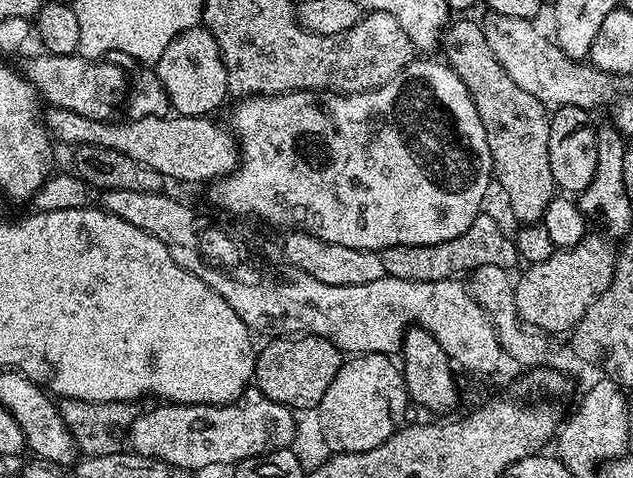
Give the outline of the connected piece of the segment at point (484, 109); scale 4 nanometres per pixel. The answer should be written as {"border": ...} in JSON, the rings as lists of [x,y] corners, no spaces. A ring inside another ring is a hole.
{"border":[[[457,18],[446,27],[443,33],[444,59],[455,74],[467,86],[471,98],[475,102],[475,110],[483,122],[483,130],[487,134],[487,146],[491,150],[493,159],[493,174],[496,183],[501,183],[505,191],[505,200],[513,211],[513,216],[521,224],[536,224],[544,221],[547,206],[555,195],[555,185],[551,174],[551,158],[547,154],[547,138],[549,137],[550,109],[535,94],[527,94],[523,86],[515,83],[515,78],[503,70],[499,58],[495,58],[495,50],[487,46],[484,27],[469,18]]]}

